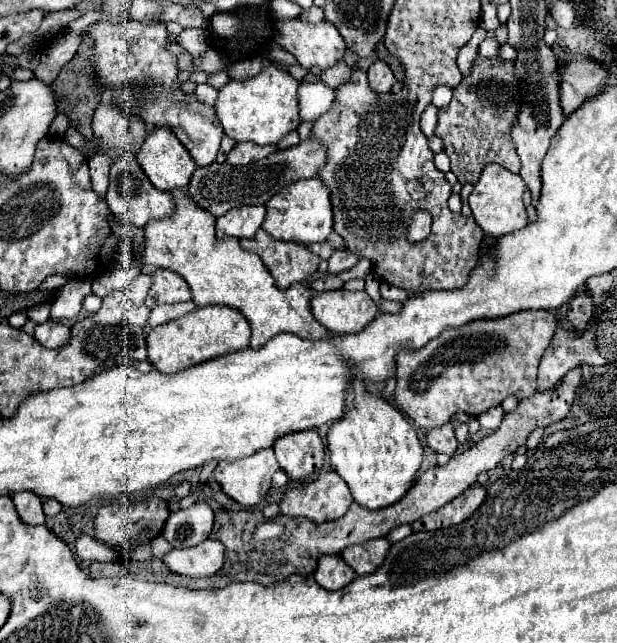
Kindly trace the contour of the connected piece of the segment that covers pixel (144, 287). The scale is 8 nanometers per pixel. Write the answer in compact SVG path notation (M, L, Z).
M140 274L140 276L136 276L136 278L130 282L130 286L126 288L126 298L138 306L138 304L144 302L148 288L150 288L150 278L148 278L146 274Z

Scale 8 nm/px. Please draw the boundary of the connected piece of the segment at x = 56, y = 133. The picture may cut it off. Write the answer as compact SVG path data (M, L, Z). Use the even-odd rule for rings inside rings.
M59 113L50 125L48 135L54 137L61 137L69 127L69 118L66 115Z

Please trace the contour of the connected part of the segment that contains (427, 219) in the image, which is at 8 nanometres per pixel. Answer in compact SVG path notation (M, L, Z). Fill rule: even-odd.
M414 212L412 218L410 218L410 224L408 224L408 242L422 242L428 238L430 234L430 228L432 228L432 216L430 212Z

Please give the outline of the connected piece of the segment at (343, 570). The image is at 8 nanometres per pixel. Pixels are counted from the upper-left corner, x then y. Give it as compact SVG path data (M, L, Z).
M320 556L318 568L314 570L314 580L328 590L340 590L356 578L350 566L344 564L340 556Z

